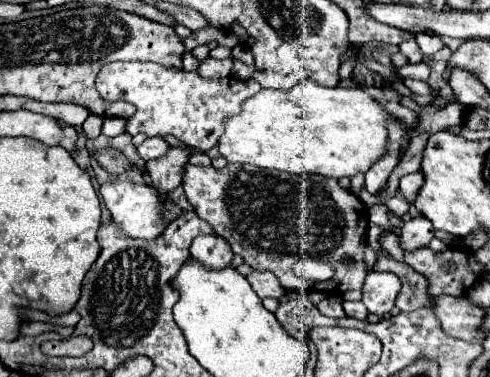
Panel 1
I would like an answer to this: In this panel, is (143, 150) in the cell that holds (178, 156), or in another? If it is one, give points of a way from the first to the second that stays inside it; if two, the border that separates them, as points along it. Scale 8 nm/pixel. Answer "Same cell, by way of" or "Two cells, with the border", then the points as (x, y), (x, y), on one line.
Two cells, with the border (147, 162), (164, 157), (171, 148)

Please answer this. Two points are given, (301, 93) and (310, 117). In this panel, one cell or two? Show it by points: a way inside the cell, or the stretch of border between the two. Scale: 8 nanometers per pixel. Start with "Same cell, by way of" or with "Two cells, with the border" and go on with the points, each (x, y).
Same cell, by way of (310, 105)

